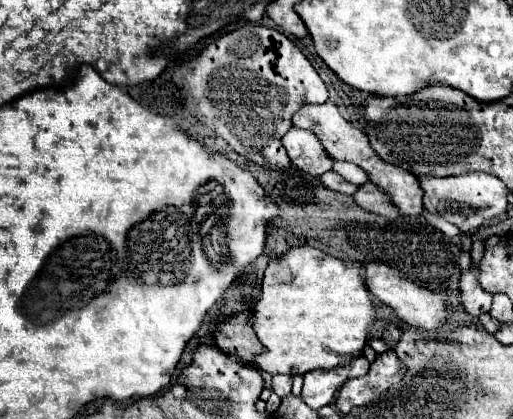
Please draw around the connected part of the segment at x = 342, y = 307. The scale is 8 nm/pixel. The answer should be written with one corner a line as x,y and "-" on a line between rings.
302,246
292,248
280,258
272,260
264,272
262,294
254,304
254,312
250,324
260,344
264,346
264,354
256,356
256,366
268,374
306,374
310,370
330,370
348,360
362,356
362,348
366,346
368,330
376,322
374,308
370,302
370,292
360,276
360,270
346,266
342,260
324,254
316,248

